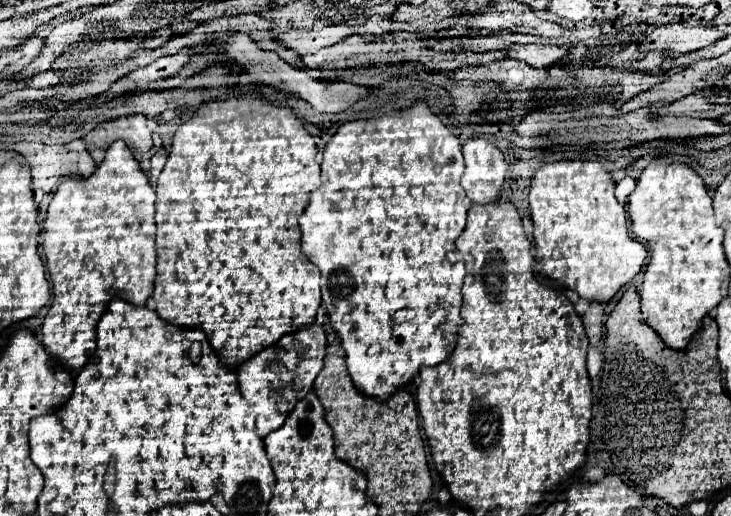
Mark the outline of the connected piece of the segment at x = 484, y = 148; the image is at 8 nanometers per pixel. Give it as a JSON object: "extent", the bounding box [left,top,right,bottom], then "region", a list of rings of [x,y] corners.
{"extent":[462,138,508,204],"region":[[[470,138],[462,146],[466,170],[462,186],[474,204],[486,204],[498,198],[506,178],[508,164],[504,154],[486,138]]]}

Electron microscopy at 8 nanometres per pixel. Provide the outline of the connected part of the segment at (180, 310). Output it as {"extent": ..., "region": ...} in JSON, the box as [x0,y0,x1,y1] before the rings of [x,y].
{"extent":[154,90,320,370],"region":[[[258,90],[242,92],[238,96],[230,92],[222,100],[202,102],[200,108],[178,126],[172,138],[172,150],[168,154],[166,166],[160,172],[156,184],[156,226],[158,226],[156,232],[158,264],[156,264],[156,282],[154,282],[156,312],[166,322],[176,322],[176,326],[202,328],[220,362],[232,370],[236,370],[236,366],[240,366],[246,358],[278,342],[282,334],[294,332],[300,326],[306,326],[308,322],[312,324],[316,318],[320,306],[320,270],[316,264],[304,258],[304,252],[300,250],[300,226],[298,226],[298,216],[308,204],[308,194],[320,186],[320,164],[316,162],[316,152],[318,148],[314,138],[308,134],[308,130],[304,128],[302,120],[294,114],[294,110],[272,106]]]}

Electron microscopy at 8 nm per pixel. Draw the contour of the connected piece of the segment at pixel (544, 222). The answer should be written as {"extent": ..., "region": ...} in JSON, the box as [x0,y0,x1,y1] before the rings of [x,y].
{"extent":[530,160,648,302],"region":[[[560,160],[542,164],[530,180],[530,218],[534,222],[536,260],[544,276],[576,290],[580,298],[608,302],[624,284],[628,284],[642,268],[648,248],[630,238],[626,208],[614,196],[612,174],[598,160]]]}

